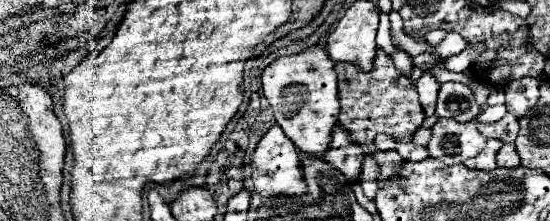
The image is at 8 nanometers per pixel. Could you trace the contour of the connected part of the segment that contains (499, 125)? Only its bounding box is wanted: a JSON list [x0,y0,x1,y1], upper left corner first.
[476,113,518,143]

